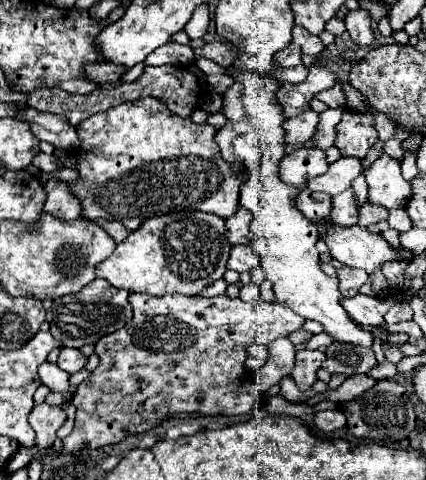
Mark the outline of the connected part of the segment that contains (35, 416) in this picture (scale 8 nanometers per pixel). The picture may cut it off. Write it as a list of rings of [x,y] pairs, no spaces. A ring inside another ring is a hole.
[[[42,402],[32,408],[32,412],[28,414],[28,422],[36,432],[38,448],[46,448],[54,442],[56,430],[64,424],[64,420],[66,420],[66,414],[60,406],[50,406]]]

